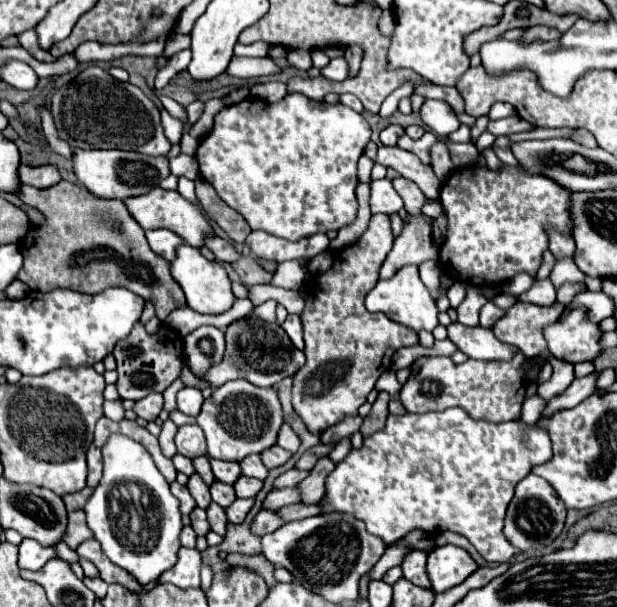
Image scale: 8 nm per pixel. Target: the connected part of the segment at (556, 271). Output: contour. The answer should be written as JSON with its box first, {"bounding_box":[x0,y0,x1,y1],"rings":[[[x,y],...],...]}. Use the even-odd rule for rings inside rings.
{"bounding_box":[549,257,585,289],"rings":[[[557,257],[555,259],[555,265],[551,269],[549,279],[555,285],[555,289],[559,289],[567,281],[569,283],[583,283],[585,275],[575,267],[575,263],[571,261],[571,257]]]}

